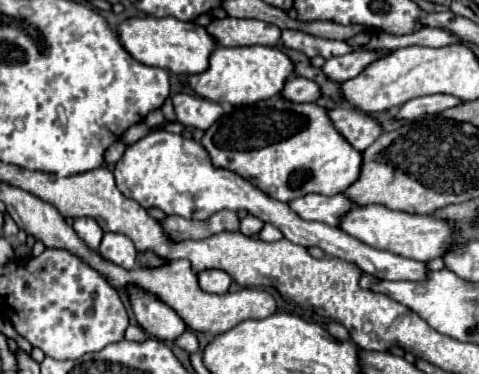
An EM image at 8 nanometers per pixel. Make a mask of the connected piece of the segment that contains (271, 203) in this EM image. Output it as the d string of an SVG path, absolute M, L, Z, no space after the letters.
M155 131L139 139L137 143L129 145L125 155L115 165L115 181L119 191L135 199L141 207L157 207L167 215L181 215L185 219L209 219L213 213L221 209L231 211L247 211L255 217L259 217L265 223L275 225L285 239L291 243L303 245L303 247L321 247L327 255L339 257L343 261L355 263L363 273L369 273L377 279L389 279L389 281L419 281L425 277L427 267L423 261L413 261L407 257L397 257L395 253L373 249L355 237L347 235L341 229L329 229L329 225L313 223L301 219L297 213L289 209L287 203L281 203L269 195L265 195L261 189L245 181L241 175L215 167L211 163L209 153L199 141L185 139L183 135L175 135L171 131Z

